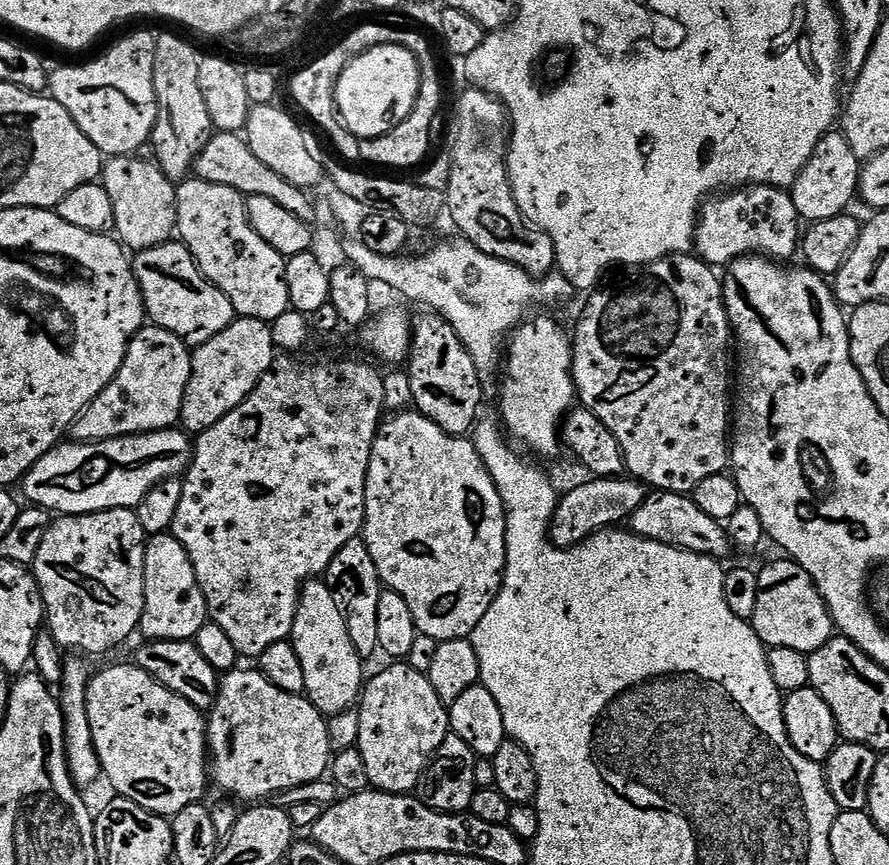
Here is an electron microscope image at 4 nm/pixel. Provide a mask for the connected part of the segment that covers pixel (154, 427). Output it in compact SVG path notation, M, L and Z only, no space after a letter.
M145 326L128 344L126 358L118 370L116 377L84 408L84 413L73 422L70 436L76 442L109 440L119 436L137 436L140 432L162 432L171 429L179 421L182 410L182 398L186 394L186 386L190 382L192 369L192 352L189 345L184 344L170 330L155 326Z

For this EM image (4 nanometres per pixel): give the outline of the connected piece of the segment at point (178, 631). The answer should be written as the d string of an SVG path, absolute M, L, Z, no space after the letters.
M171 531L148 536L144 546L144 613L140 619L139 635L150 640L191 640L209 623L206 598L200 589L190 554Z

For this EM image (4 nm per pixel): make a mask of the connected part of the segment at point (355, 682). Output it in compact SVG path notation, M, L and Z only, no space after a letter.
M323 579L308 581L300 592L298 610L294 614L294 626L290 642L302 662L302 674L306 676L306 699L326 718L349 711L359 701L366 683L362 657L354 650L350 634L346 630L346 618L334 602Z

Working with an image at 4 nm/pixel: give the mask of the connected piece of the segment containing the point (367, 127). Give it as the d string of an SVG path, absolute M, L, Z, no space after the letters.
M383 44L365 48L365 52L363 49L344 67L336 82L336 110L340 113L340 122L347 128L348 133L359 141L378 138L394 130L394 126L398 126L398 122L402 122L408 117L410 110L414 110L414 102L418 98L420 89L420 71L416 65L417 56L410 54L407 46Z

